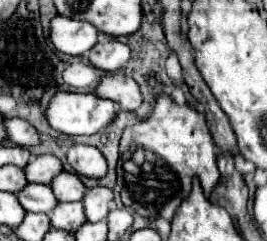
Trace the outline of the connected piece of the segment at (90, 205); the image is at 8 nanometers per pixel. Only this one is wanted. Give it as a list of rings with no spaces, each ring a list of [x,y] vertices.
[[[95,186],[95,188],[87,188],[85,190],[85,198],[81,200],[83,202],[83,208],[85,208],[85,218],[89,222],[99,222],[99,220],[105,220],[107,212],[109,212],[109,200],[113,198],[113,192],[109,188],[103,188],[103,186]]]

